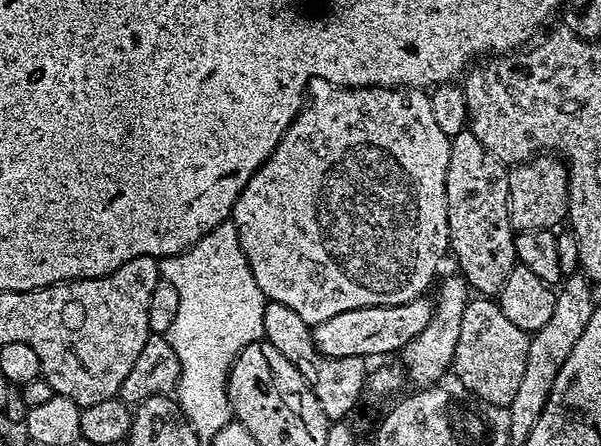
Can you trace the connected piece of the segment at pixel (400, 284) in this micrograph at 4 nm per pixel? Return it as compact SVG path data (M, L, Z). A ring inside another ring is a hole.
M313 78L308 87L308 105L295 116L294 122L284 132L280 144L276 144L276 148L270 153L269 160L250 177L232 211L232 221L238 233L240 248L266 299L284 304L284 308L292 308L292 312L296 312L300 320L313 324L356 308L405 306L414 298L425 295L435 281L434 274L439 273L438 265L444 256L443 251L434 250L438 246L434 237L438 234L438 226L440 230L446 224L446 173L449 155L450 138L446 137L436 124L429 93L416 88L351 88L337 86L323 78ZM350 234L359 238L358 250L350 250Z

